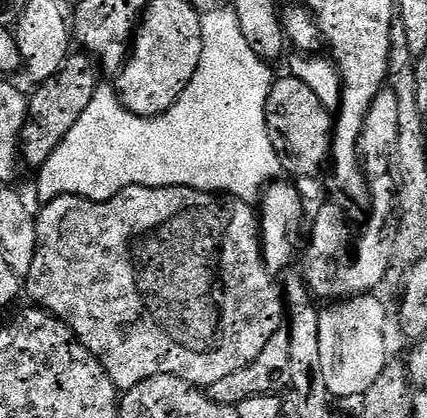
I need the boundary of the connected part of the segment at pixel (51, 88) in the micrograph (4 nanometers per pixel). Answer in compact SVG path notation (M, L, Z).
M86 53L68 54L67 60L49 77L45 82L38 84L34 88L35 92L30 92L27 105L27 124L23 126L23 138L21 140L21 159L32 169L43 166L45 161L65 141L69 129L85 113L89 101L93 101L93 93L101 85L101 75L97 70L97 64L90 55Z

